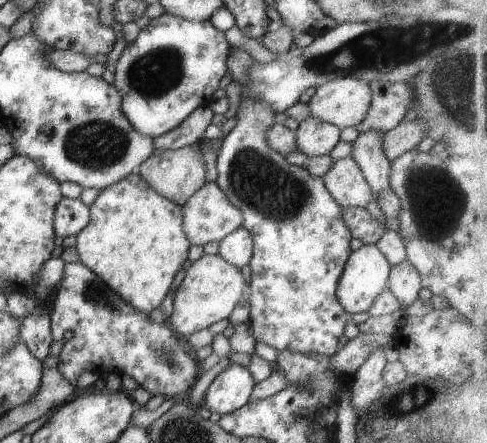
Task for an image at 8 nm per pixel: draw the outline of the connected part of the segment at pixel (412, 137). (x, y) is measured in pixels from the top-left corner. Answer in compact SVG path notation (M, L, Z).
M419 118L399 123L382 135L382 153L389 161L408 149L416 148L426 133L426 125Z

